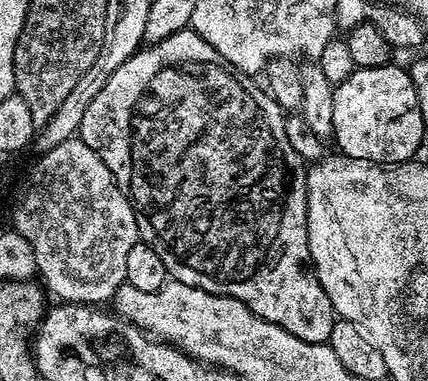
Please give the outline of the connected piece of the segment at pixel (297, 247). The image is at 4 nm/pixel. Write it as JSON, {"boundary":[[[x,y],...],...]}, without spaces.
{"boundary":[[[178,30],[165,40],[139,49],[132,58],[125,60],[125,64],[121,64],[121,68],[117,68],[117,72],[113,72],[113,76],[109,76],[109,84],[105,84],[105,88],[101,88],[97,96],[93,96],[93,104],[89,104],[89,112],[85,112],[79,134],[83,142],[89,144],[89,148],[93,148],[97,156],[101,156],[114,176],[115,183],[125,188],[135,210],[141,241],[149,244],[153,252],[157,252],[157,256],[165,260],[167,273],[174,281],[241,300],[254,314],[261,316],[266,322],[285,328],[285,332],[297,336],[297,340],[327,343],[337,315],[311,265],[307,243],[307,166],[303,158],[293,152],[289,136],[285,136],[285,111],[271,99],[270,93],[260,83],[259,87],[255,82],[258,81],[252,75],[242,74],[240,70],[233,68],[229,60],[225,60],[225,56],[221,56],[221,52],[213,48],[213,44],[206,42],[194,30]]]}

